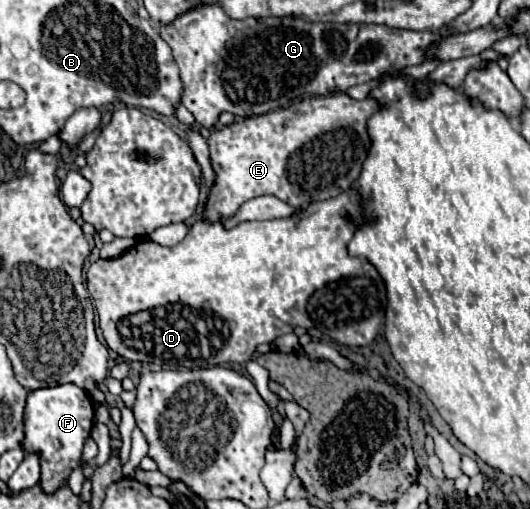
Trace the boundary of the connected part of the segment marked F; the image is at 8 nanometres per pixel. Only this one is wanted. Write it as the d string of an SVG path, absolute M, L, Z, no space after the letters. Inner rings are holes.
M72 383L38 389L28 395L22 451L40 453L42 487L46 493L52 493L60 485L64 485L72 469L78 465L84 441L88 439L90 429L92 429L92 419L94 419L94 407L92 407L90 395ZM52 461L66 461L64 469L52 471Z

